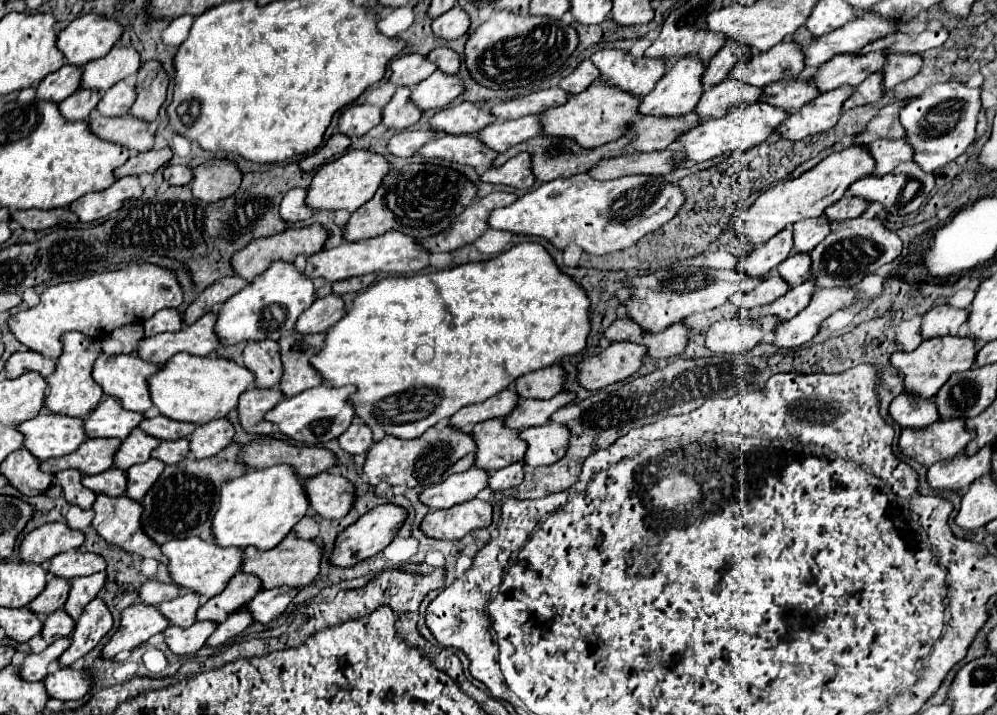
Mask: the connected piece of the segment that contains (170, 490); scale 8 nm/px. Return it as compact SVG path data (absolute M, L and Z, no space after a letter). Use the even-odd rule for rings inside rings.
M231 443L209 459L187 457L175 465L167 465L157 483L143 497L145 533L159 545L193 535L211 539L211 517L215 517L215 509L219 509L219 485L249 471L249 467L239 459L239 453L241 445Z

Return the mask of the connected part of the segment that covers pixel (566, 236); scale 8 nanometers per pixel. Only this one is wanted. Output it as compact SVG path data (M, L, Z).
M585 173L555 179L543 183L539 189L527 191L513 205L495 209L489 217L489 227L541 235L559 249L565 249L571 241L587 253L605 255L631 247L647 233L653 233L671 221L683 207L683 201L683 189L659 175L629 175L613 181L597 181Z

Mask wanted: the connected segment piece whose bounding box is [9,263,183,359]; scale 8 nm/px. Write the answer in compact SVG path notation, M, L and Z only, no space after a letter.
M125 263L115 271L101 271L89 277L57 283L41 293L41 303L15 313L9 319L9 327L15 337L29 349L57 359L61 353L61 335L69 331L81 331L89 337L105 337L113 329L127 323L143 323L159 309L179 307L183 303L183 287L173 269L155 263Z

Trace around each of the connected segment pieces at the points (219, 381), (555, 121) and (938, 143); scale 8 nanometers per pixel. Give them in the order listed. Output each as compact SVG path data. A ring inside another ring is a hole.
M179 353L171 361L167 361L159 373L149 377L149 391L153 405L161 411L161 415L175 421L189 421L201 425L211 419L225 417L229 411L233 411L237 407L239 395L255 383L253 379L255 375L249 369L237 365L231 359L195 357L191 353Z
M599 79L589 89L579 95L571 95L571 99L561 107L551 107L541 113L541 123L545 135L551 137L571 137L581 147L599 147L609 141L623 137L623 125L631 121L631 117L639 117L639 101L641 97L627 97L627 93L619 93L615 85Z
M959 81L939 83L925 89L901 109L901 123L907 129L907 141L915 147L915 157L925 171L937 171L957 159L975 141L975 125L981 111L981 89L967 87Z

